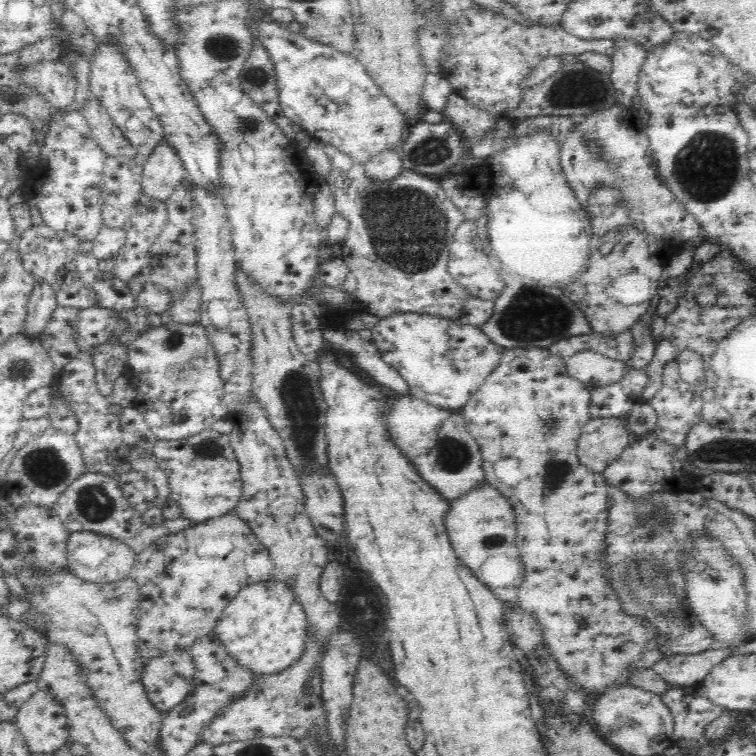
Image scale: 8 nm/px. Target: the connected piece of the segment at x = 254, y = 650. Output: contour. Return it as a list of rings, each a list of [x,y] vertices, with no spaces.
[[[276,578],[242,588],[214,628],[228,654],[258,675],[278,673],[295,663],[304,652],[308,631],[303,606],[293,590]]]

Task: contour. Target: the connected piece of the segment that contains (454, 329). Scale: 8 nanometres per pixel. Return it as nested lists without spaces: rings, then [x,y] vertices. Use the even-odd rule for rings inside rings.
[[[403,312],[381,317],[372,338],[382,358],[408,382],[412,394],[428,404],[461,410],[477,388],[500,364],[504,346],[491,341],[479,323],[425,313]]]

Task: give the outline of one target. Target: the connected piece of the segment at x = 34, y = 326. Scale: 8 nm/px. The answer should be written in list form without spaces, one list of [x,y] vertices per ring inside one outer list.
[[[46,281],[36,282],[36,288],[28,302],[28,316],[26,317],[26,334],[32,337],[43,334],[44,328],[48,326],[52,312],[56,306],[56,298],[52,287]]]

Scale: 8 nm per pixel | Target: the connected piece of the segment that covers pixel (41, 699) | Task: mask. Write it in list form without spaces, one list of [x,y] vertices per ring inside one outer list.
[[[38,690],[19,708],[15,725],[24,735],[32,753],[54,754],[69,738],[69,722],[65,708],[58,700]]]

